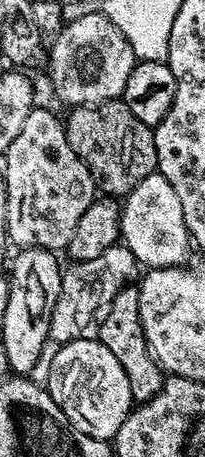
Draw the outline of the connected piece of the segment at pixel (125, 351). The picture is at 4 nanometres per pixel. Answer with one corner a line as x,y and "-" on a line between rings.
135,284
125,285
110,303
107,313
100,322
98,340
106,347
110,347
110,351
114,351
114,359
122,363
122,371
126,371
126,379
130,379
133,402
143,403
158,395
164,386
166,374
148,349
147,337
142,329
140,318
140,291

